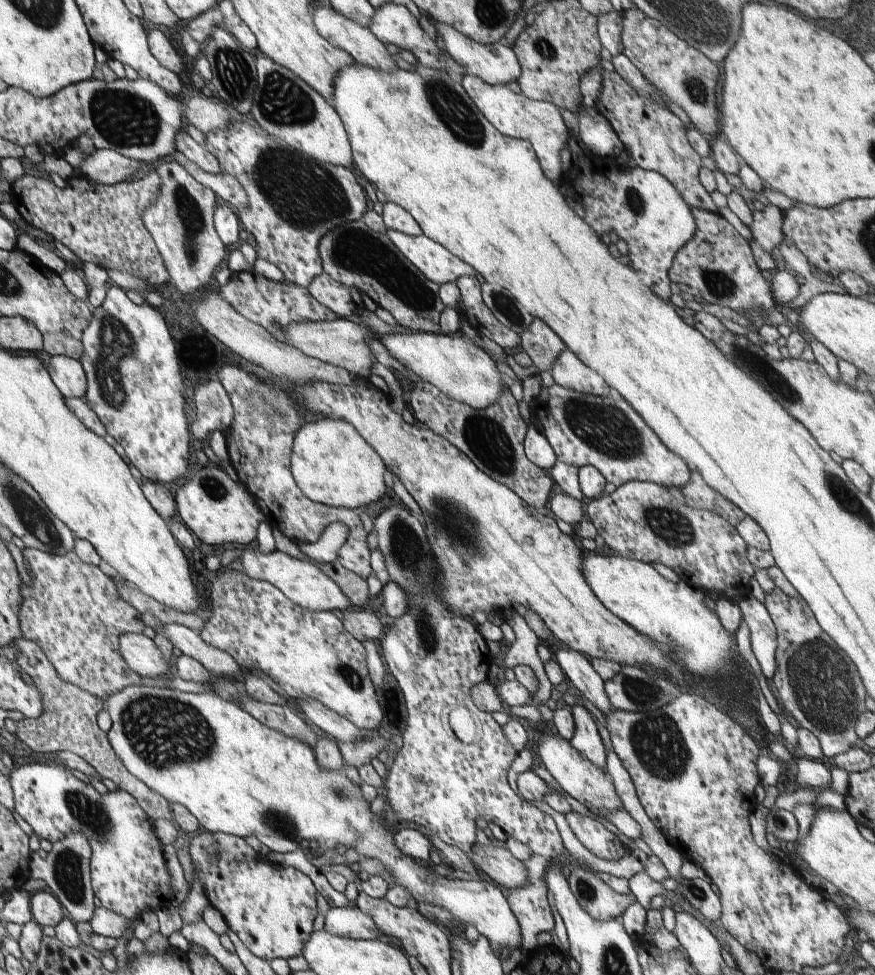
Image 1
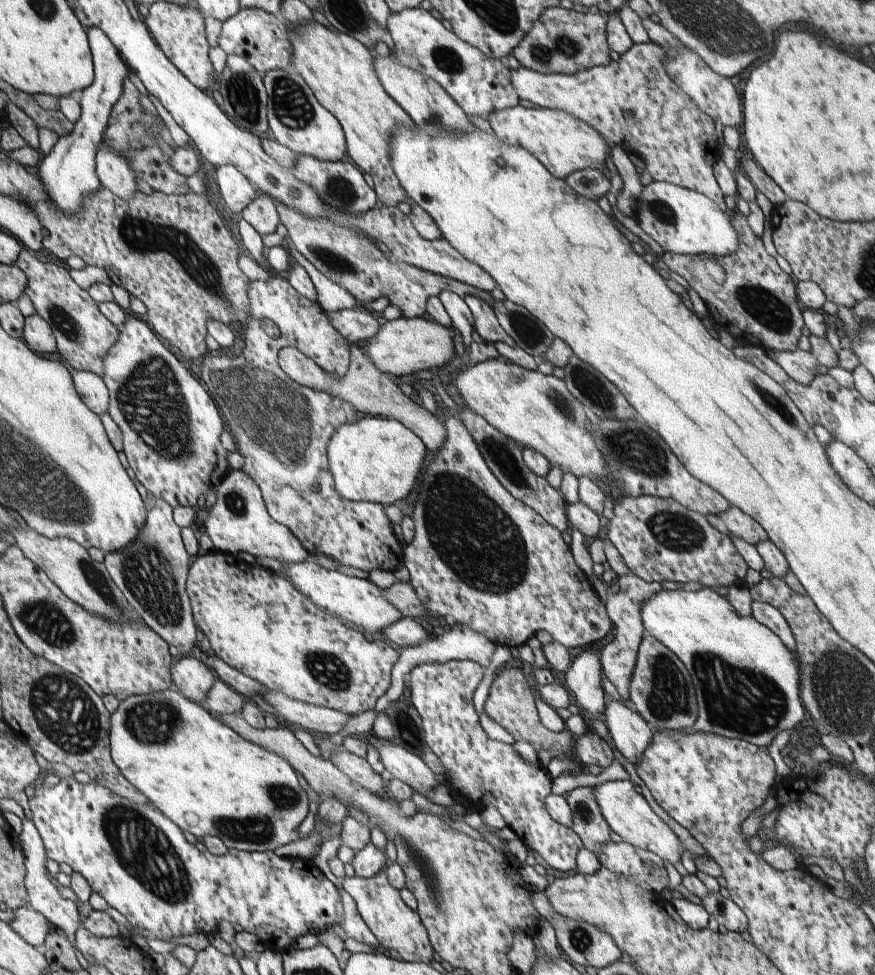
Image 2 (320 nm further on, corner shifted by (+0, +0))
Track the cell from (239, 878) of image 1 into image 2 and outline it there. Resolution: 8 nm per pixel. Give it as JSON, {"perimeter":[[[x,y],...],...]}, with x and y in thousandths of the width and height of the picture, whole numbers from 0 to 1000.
{"perimeter":[[[71,795],[69,802],[59,807],[51,806],[50,804],[42,807],[39,810],[39,815],[33,819],[32,827],[34,827],[37,834],[37,843],[46,854],[55,880],[64,882],[67,886],[75,884],[85,895],[94,896],[105,910],[105,916],[114,918],[123,926],[123,929],[133,932],[139,939],[143,939],[149,948],[169,954],[177,963],[190,965],[192,962],[213,960],[221,956],[232,957],[237,960],[249,950],[251,944],[261,944],[263,948],[267,948],[267,950],[273,948],[277,954],[295,960],[304,974],[321,977],[337,971],[342,961],[352,958],[363,959],[368,952],[379,951],[381,948],[389,949],[389,944],[393,942],[393,933],[384,909],[361,889],[358,882],[327,880],[315,877],[313,873],[274,873],[270,872],[270,870],[261,870],[258,876],[251,877],[245,877],[240,873],[229,874],[224,868],[210,859],[207,848],[189,835],[185,835],[185,832],[182,832],[179,828],[173,825],[151,823],[151,821],[144,817],[130,814],[123,807],[119,807],[107,800],[93,804],[83,796]]]}

